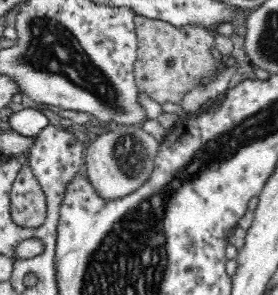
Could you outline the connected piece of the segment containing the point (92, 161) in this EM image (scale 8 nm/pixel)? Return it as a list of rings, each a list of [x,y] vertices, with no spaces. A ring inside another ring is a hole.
[[[121,127],[99,135],[87,147],[84,164],[87,164],[87,177],[93,191],[106,202],[117,200],[138,191],[151,178],[155,170],[160,142],[142,127]]]

